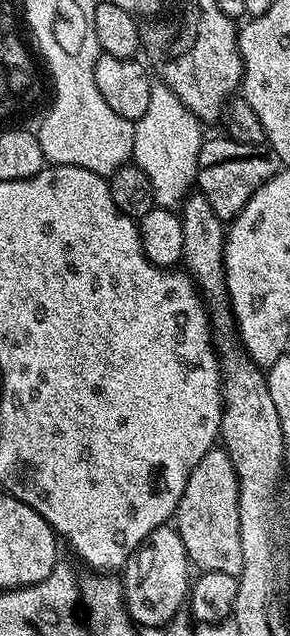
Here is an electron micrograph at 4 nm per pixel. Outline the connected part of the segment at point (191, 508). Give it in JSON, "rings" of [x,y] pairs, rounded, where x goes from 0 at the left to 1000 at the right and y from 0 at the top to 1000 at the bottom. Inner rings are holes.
{"rings":[[[731,704],[707,717],[693,717],[679,736],[652,742],[638,774],[597,810],[597,825],[617,835],[645,877],[676,898],[824,904],[838,892],[824,750],[779,708]]]}

